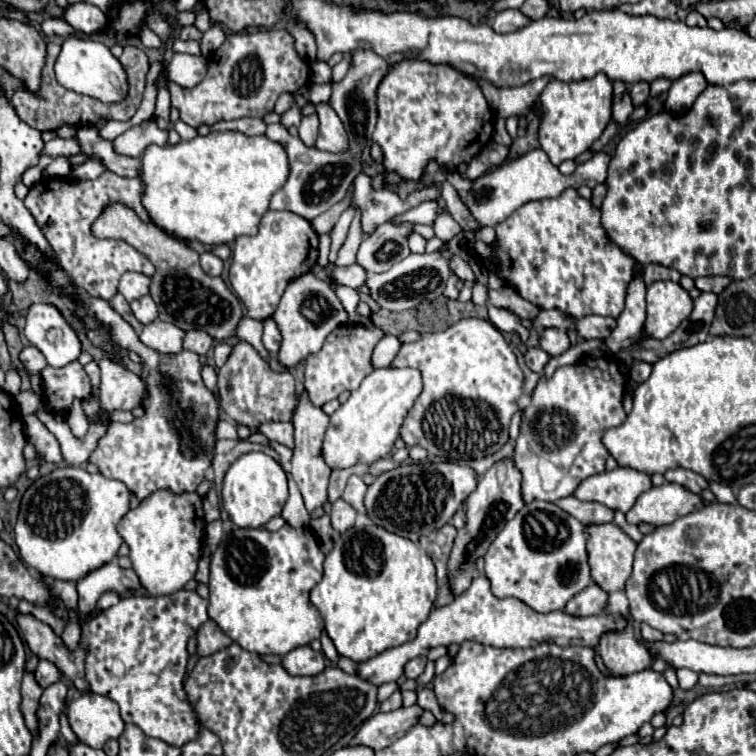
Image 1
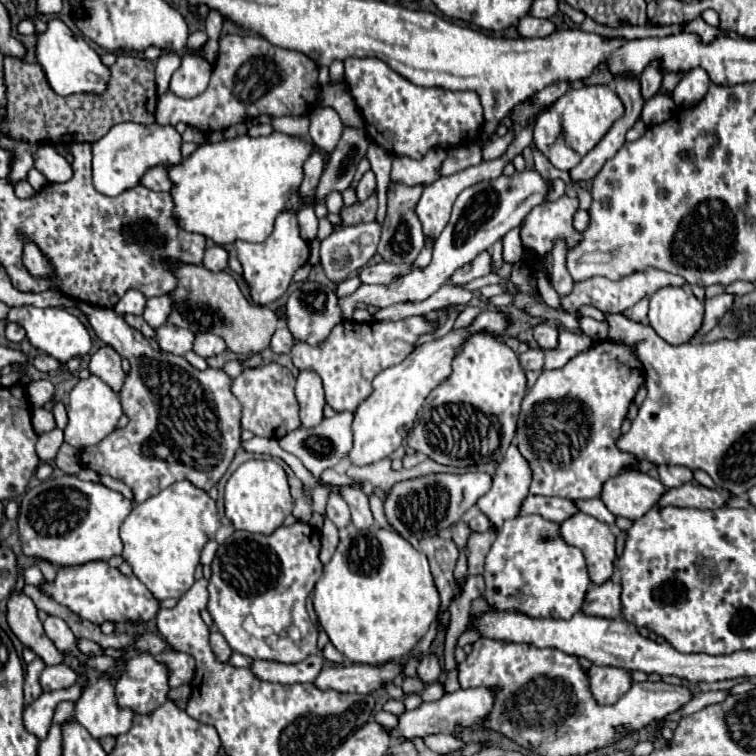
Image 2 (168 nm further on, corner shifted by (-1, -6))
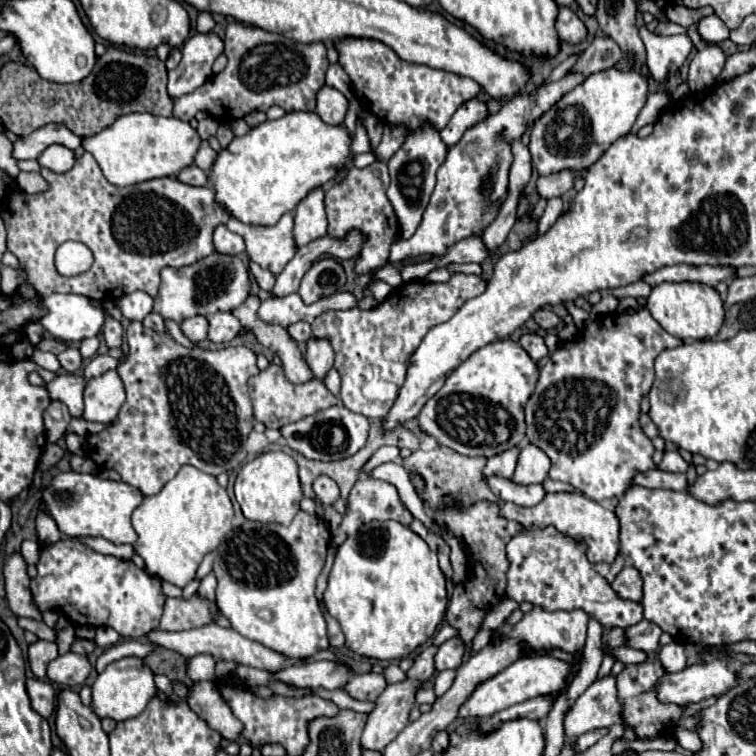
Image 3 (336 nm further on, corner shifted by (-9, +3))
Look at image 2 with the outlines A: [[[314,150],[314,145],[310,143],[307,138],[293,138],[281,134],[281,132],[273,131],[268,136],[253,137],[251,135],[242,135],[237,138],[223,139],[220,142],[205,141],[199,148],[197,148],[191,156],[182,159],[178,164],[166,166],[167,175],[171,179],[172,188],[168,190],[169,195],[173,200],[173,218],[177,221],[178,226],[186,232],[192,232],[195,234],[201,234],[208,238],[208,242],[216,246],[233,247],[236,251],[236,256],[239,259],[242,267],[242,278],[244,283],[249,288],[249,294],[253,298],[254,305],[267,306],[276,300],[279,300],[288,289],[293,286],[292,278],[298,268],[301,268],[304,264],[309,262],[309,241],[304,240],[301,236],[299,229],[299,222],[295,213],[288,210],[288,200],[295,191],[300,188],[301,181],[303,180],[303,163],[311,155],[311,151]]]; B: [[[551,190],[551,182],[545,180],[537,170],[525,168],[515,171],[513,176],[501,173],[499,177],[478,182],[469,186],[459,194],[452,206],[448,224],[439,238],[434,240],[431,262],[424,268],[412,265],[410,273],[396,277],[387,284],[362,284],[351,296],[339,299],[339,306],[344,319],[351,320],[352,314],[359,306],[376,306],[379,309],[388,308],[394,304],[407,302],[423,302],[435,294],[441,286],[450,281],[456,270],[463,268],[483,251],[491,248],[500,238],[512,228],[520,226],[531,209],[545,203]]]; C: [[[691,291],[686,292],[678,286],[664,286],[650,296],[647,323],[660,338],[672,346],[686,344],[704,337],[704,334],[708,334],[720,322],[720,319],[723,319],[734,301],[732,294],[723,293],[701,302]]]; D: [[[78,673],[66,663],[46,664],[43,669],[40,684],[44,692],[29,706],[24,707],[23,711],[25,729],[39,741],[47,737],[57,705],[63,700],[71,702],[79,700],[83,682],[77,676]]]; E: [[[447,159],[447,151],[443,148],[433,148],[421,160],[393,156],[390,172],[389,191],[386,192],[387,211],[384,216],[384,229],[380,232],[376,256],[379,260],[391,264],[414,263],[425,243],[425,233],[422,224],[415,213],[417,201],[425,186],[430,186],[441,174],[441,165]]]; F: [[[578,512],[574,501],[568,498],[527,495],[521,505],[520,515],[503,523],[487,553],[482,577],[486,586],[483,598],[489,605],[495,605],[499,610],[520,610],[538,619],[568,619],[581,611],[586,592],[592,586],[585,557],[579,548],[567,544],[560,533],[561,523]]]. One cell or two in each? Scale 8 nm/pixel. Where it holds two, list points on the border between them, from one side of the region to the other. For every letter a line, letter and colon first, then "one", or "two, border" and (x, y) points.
A: two, border (287, 209), (274, 220), (270, 233), (262, 241), (237, 240), (233, 246)
B: one
C: two, border (703, 302), (703, 317), (701, 325), (693, 335), (695, 338)
D: two, border (79, 680), (63, 689), (44, 691)
E: two, border (390, 183), (407, 186), (424, 186)
F: two, border (520, 515), (538, 513), (547, 519), (560, 523)

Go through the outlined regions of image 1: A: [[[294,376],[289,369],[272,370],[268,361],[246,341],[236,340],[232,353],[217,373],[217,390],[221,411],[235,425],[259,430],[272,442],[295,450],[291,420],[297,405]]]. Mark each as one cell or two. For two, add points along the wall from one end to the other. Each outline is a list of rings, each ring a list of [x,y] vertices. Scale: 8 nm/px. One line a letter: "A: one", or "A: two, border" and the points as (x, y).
A: two, border (290, 422), (269, 421), (262, 423), (256, 428)

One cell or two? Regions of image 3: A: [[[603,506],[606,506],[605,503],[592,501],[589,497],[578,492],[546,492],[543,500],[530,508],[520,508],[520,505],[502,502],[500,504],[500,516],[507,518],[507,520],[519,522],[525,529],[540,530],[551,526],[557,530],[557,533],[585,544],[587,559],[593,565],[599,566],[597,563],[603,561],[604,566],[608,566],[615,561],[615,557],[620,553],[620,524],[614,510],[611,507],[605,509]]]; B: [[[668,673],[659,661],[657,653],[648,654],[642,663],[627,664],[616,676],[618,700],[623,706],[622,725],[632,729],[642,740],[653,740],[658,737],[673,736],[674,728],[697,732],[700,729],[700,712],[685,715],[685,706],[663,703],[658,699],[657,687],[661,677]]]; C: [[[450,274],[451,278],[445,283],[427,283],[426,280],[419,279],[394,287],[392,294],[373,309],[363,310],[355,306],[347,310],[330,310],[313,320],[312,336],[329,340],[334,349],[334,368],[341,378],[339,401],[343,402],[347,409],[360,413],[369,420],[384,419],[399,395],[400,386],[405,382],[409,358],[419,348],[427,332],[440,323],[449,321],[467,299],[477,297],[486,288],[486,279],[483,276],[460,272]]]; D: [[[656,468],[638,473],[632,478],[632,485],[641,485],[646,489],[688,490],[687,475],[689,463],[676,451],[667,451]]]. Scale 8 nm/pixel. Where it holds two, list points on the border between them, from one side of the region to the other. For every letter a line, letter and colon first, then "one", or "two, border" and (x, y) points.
A: one
B: one
C: one
D: two, border (656, 468), (670, 471), (684, 473)

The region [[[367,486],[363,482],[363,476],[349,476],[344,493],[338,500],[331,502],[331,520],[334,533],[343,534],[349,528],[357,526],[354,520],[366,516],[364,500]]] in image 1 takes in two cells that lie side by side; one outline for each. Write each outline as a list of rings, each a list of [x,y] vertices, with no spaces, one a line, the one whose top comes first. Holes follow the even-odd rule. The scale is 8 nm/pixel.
[[[353,475],[349,476],[344,493],[341,498],[348,502],[352,508],[358,513],[358,516],[364,517],[367,513],[364,500],[367,491],[367,486],[363,482],[363,476]]]
[[[341,497],[338,500],[331,502],[331,520],[332,529],[334,533],[343,534],[349,528],[357,526],[357,522],[354,520],[359,519],[358,513],[344,501]]]

